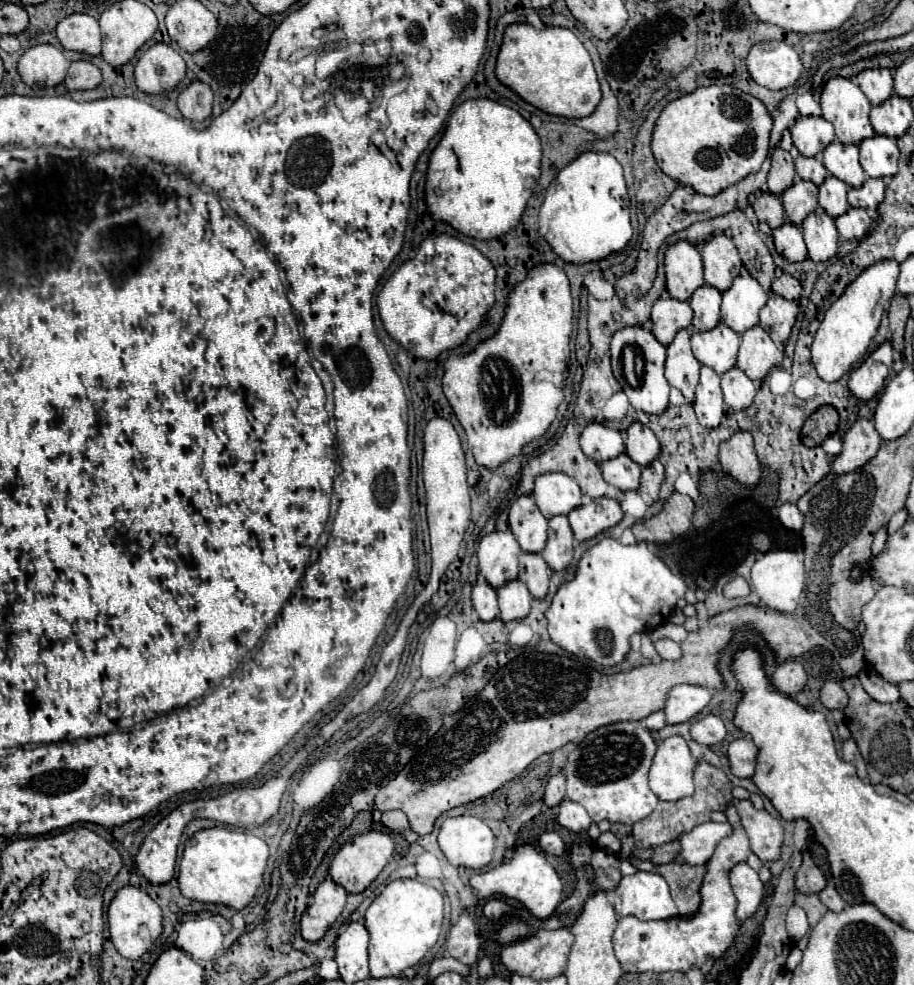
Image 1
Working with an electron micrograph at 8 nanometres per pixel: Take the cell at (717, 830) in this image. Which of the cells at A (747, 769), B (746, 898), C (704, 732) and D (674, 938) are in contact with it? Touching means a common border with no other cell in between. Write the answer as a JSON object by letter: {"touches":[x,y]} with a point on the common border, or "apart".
{"A":"apart","B":"apart","C":"apart","D":{"touches":[721,840]}}

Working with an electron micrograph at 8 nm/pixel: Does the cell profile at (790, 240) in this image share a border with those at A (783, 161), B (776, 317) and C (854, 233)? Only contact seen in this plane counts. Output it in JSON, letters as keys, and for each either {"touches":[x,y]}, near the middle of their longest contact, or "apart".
{"A":"apart","B":"apart","C":"apart"}

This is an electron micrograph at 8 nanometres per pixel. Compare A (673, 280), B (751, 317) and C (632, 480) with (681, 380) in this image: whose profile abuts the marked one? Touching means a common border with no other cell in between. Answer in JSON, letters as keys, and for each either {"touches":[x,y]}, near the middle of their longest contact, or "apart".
{"A":"apart","B":"apart","C":"apart"}

